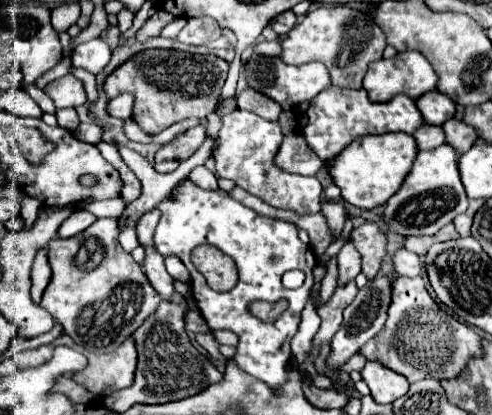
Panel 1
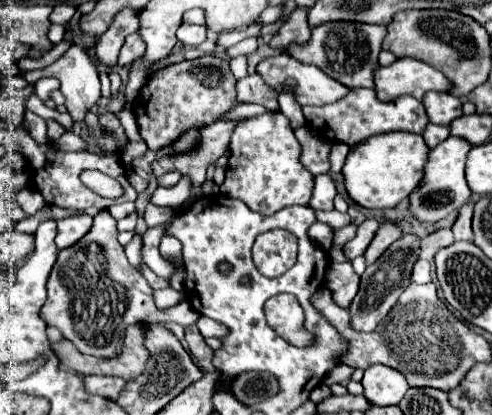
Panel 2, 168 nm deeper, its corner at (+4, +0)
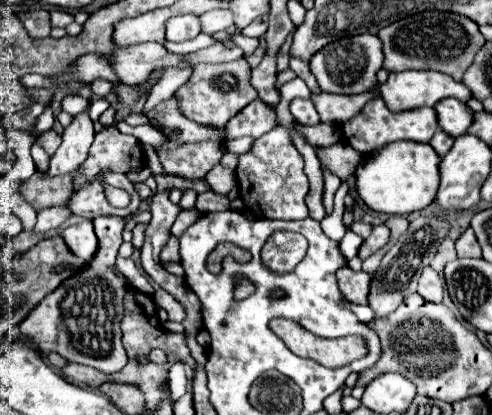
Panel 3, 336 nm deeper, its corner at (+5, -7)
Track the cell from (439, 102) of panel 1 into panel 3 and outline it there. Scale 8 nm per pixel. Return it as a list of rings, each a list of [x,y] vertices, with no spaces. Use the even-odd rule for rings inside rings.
[[[444,98],[434,108],[438,112],[440,128],[454,138],[462,136],[474,120],[474,112],[464,102],[460,102],[456,98]]]

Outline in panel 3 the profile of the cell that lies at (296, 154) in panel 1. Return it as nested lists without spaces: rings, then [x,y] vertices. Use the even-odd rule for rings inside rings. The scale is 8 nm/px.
[[[338,142],[328,148],[318,148],[318,158],[322,166],[334,172],[340,180],[346,180],[356,172],[358,164],[364,160],[364,154],[356,152],[356,148],[352,148],[350,144]],[[350,150],[354,150],[354,154]]]

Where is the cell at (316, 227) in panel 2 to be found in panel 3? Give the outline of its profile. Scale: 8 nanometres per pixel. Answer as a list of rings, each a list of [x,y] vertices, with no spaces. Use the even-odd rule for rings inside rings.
[[[344,180],[344,182],[340,184],[340,188],[336,190],[336,198],[334,198],[334,206],[336,206],[336,208],[334,208],[334,212],[320,222],[324,234],[326,234],[328,238],[336,240],[336,242],[342,240],[342,236],[346,234],[344,224],[342,224],[342,212],[344,212],[344,196],[346,196],[346,192],[348,192],[348,182]]]

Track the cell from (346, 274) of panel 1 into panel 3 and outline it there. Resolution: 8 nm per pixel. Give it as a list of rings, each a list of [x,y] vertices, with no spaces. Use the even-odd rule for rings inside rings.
[[[384,224],[374,226],[374,228],[372,228],[372,234],[364,240],[358,256],[360,256],[362,260],[366,260],[370,254],[374,254],[374,252],[380,250],[382,246],[386,246],[386,244],[388,244],[388,238],[390,238],[390,230],[388,230]]]

